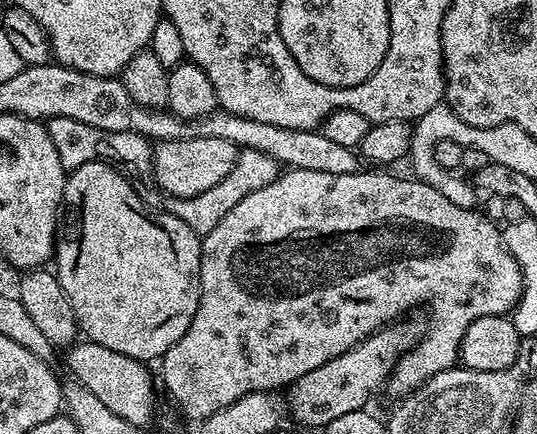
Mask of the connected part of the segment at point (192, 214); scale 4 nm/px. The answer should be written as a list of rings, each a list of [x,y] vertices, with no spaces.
[[[53,118],[46,121],[45,127],[49,138],[53,138],[53,146],[57,146],[57,158],[61,158],[61,166],[64,170],[70,170],[77,166],[85,166],[85,162],[99,160],[103,164],[110,164],[122,174],[133,186],[137,198],[145,202],[151,208],[159,212],[173,214],[173,218],[181,218],[189,230],[196,234],[206,234],[241,202],[241,198],[249,198],[253,190],[261,190],[269,182],[278,178],[281,165],[269,154],[263,154],[261,150],[242,149],[226,178],[221,178],[217,186],[205,190],[205,194],[197,194],[189,198],[165,195],[159,183],[155,181],[153,171],[153,144],[147,137],[136,132],[110,132],[109,130],[97,130],[97,126],[85,126],[85,122],[73,122],[73,118]]]

